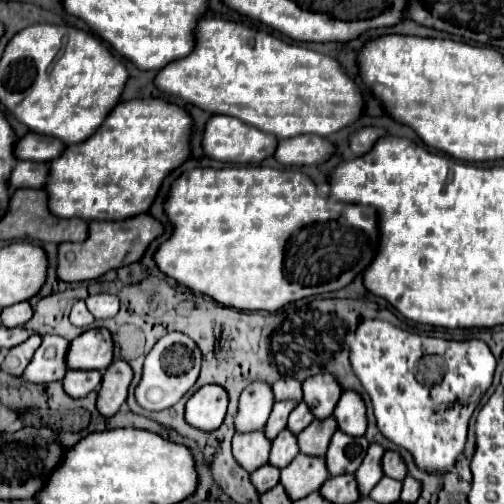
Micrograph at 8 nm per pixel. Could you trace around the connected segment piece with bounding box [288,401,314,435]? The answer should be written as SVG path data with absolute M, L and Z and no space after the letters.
M302 401L292 413L290 413L290 419L288 419L288 429L292 429L296 435L302 431L302 429L306 429L310 423L312 423L312 419L314 419L314 415L312 415L312 411L308 409L308 405Z

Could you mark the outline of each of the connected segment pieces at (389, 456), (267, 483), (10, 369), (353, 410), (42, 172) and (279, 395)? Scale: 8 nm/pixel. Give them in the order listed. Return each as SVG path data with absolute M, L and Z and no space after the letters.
M386 451L382 465L384 465L384 473L388 477L392 477L392 479L400 479L402 481L406 477L406 473L408 473L406 463L402 461L400 453L396 453L396 451Z
M266 463L264 467L256 469L250 477L252 477L252 483L256 483L258 493L266 493L268 489L272 489L280 481L280 469Z
M32 335L24 345L18 345L16 349L10 349L6 353L2 369L6 373L10 373L10 375L22 375L24 369L28 367L28 363L32 361L36 349L40 347L40 343L42 343L42 337L40 335Z
M344 391L332 415L338 421L340 431L356 437L362 437L366 433L366 427L368 427L366 405L356 391Z
M18 161L10 177L12 191L18 187L44 187L48 181L48 173L48 163Z
M280 379L272 385L276 401L278 399L296 399L302 401L302 383L294 381L294 379Z

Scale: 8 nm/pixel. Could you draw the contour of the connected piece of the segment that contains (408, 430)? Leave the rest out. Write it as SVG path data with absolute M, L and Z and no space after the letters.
M382 319L362 321L350 363L368 391L378 427L392 443L408 449L426 473L446 473L456 463L468 435L468 421L480 395L492 385L496 359L478 339L446 341L424 337Z

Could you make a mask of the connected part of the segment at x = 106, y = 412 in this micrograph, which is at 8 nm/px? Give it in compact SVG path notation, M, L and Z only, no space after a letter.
M116 359L104 373L102 377L102 387L98 393L98 411L104 417L112 417L122 403L128 397L128 387L134 379L134 371L132 367L124 361L124 359Z

